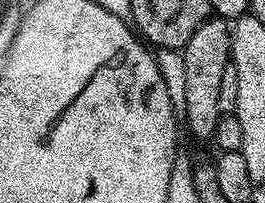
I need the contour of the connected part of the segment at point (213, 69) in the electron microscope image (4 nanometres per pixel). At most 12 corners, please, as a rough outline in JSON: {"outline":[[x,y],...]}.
{"outline":[[211,18],[182,56],[184,124],[213,141],[231,67],[230,28]]}

